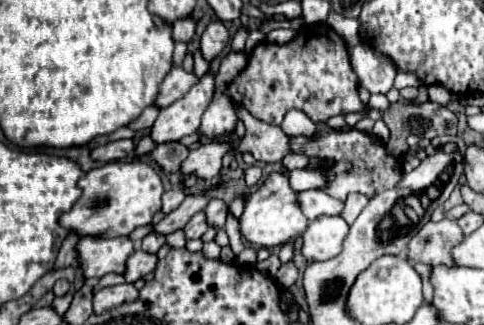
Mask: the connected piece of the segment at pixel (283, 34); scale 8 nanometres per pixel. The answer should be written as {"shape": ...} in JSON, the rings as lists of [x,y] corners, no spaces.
{"shape":[[[278,28],[278,30],[272,30],[266,38],[270,40],[270,42],[276,42],[276,44],[286,44],[286,42],[290,42],[292,38],[294,38],[294,30],[290,30],[290,28]]]}

